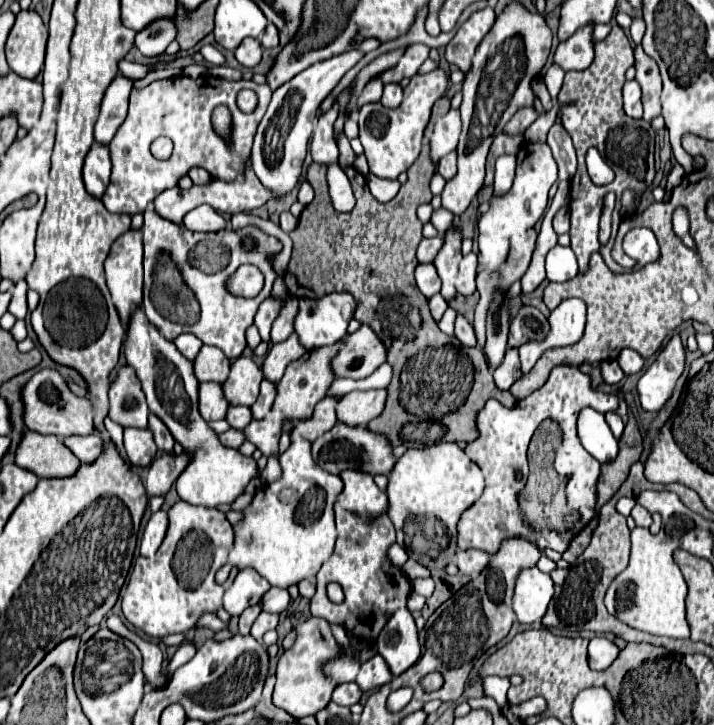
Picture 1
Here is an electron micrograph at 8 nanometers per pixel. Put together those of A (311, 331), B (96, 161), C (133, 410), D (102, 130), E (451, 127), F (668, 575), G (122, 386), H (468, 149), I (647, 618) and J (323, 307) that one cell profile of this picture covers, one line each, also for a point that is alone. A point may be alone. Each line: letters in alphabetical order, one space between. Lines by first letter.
A J
B
C G
D
E
F I
H

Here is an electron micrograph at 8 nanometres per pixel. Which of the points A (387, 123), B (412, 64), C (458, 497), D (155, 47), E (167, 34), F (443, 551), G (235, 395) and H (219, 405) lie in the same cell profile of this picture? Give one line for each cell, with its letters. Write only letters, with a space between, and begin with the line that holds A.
A
B
C F
D E
G
H

